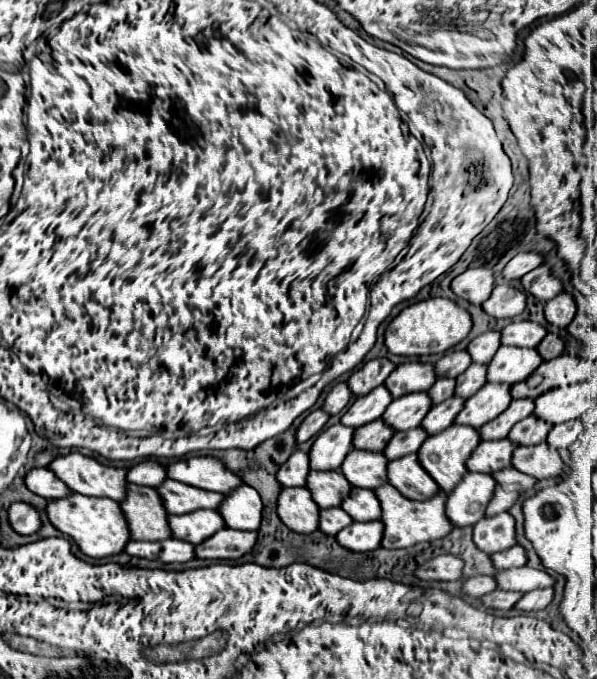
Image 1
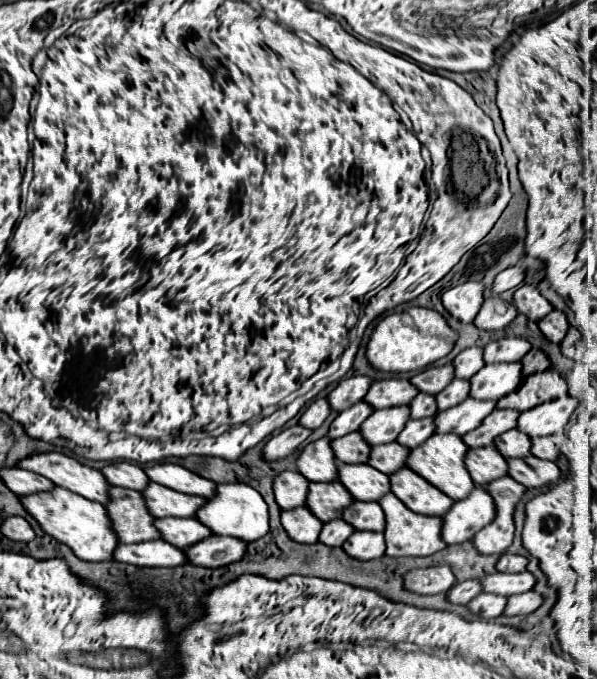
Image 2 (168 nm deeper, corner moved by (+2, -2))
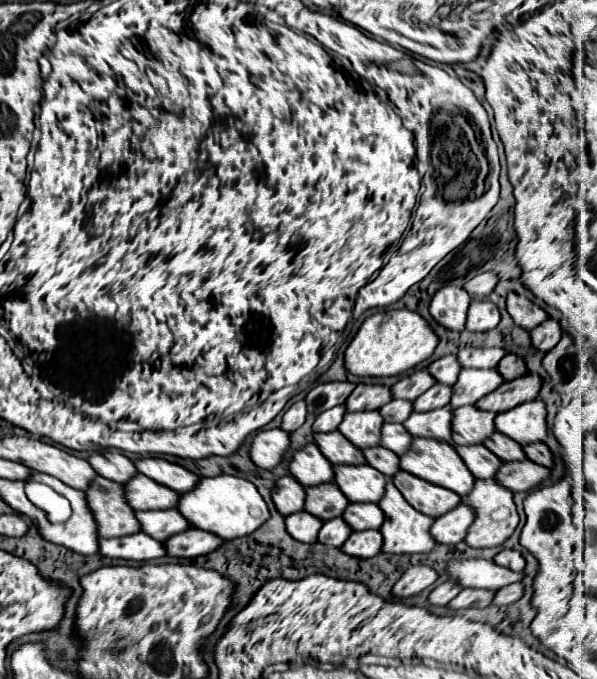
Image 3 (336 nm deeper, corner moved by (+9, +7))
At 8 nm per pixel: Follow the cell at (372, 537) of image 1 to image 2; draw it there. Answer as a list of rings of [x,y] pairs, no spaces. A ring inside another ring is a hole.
[[[355,530],[343,544],[343,550],[357,560],[373,560],[385,554],[385,540],[381,532]]]

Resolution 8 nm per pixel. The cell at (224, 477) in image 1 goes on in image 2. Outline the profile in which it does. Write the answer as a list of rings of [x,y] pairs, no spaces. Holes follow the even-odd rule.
[[[157,464],[157,466],[147,468],[145,472],[153,482],[163,484],[163,486],[173,488],[173,490],[183,492],[183,494],[203,496],[209,500],[215,496],[215,490],[217,490],[215,482],[201,478],[201,476],[189,472],[187,468],[179,466],[179,464]]]

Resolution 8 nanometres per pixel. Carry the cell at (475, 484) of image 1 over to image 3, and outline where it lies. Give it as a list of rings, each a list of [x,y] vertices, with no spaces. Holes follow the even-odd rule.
[[[462,503],[456,509],[448,511],[446,515],[438,517],[432,523],[430,533],[436,543],[456,545],[466,537],[466,531],[472,525],[472,521],[474,521],[474,511]]]

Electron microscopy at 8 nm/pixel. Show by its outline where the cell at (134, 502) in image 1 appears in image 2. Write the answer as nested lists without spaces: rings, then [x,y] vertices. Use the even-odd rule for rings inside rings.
[[[113,486],[109,496],[111,500],[105,508],[121,544],[161,538],[161,532],[155,528],[155,518],[149,514],[141,492]]]

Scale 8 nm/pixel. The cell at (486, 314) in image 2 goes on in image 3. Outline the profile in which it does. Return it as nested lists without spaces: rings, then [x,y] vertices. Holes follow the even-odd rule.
[[[474,299],[470,303],[466,329],[468,331],[488,331],[500,323],[498,307],[488,299]]]

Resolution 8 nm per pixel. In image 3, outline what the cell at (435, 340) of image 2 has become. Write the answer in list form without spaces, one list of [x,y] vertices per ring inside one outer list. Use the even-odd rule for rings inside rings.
[[[398,309],[388,313],[388,321],[382,313],[374,313],[368,317],[354,339],[350,341],[346,353],[344,353],[344,369],[358,377],[392,377],[400,375],[418,363],[426,361],[438,345],[436,333],[430,329],[430,325],[414,311]]]

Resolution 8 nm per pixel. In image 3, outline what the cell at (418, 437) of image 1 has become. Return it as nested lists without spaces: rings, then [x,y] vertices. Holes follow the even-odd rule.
[[[370,447],[370,449],[364,449],[362,451],[364,457],[366,457],[366,463],[372,465],[374,469],[378,469],[382,475],[386,477],[394,477],[398,471],[400,471],[400,459],[396,453],[384,449],[384,447]]]

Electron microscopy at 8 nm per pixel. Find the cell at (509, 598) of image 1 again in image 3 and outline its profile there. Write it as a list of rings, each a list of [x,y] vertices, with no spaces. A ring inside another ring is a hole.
[[[462,589],[448,609],[466,609],[466,607],[488,607],[494,599],[494,593],[488,589]]]

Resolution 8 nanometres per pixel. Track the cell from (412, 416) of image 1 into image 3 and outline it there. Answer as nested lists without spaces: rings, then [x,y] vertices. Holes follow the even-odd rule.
[[[358,411],[358,413],[346,413],[344,421],[340,423],[340,433],[352,441],[352,445],[366,449],[376,447],[380,441],[380,429],[384,419],[378,411]]]

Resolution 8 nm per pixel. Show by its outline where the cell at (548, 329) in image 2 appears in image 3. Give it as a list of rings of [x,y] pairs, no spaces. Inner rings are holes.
[[[546,319],[544,323],[540,323],[536,329],[530,331],[530,339],[532,339],[532,345],[534,349],[542,351],[542,353],[548,353],[550,349],[554,349],[558,345],[562,337],[562,331],[560,331],[560,325],[558,321],[554,319]]]

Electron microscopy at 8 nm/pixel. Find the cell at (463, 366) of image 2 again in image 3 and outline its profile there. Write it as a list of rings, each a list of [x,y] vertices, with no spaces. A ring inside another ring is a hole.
[[[446,355],[446,357],[430,363],[428,373],[436,379],[436,383],[454,385],[458,379],[458,373],[460,373],[460,363],[456,361],[454,355]]]

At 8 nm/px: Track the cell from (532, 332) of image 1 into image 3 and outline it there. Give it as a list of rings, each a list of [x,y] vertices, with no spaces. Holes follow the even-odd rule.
[[[466,347],[456,353],[456,359],[466,369],[494,369],[498,361],[506,355],[504,349],[474,349]]]

